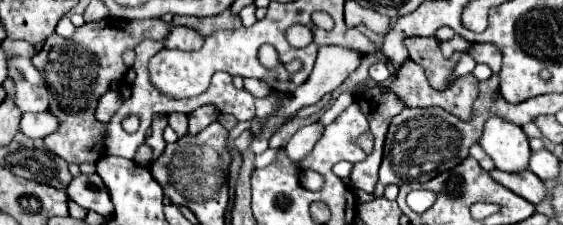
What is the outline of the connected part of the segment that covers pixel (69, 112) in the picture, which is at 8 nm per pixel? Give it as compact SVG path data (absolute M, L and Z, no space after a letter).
M102 20L76 28L70 40L52 34L32 64L50 88L50 112L60 120L60 128L44 138L48 150L64 158L68 164L96 164L106 156L104 134L106 124L94 118L102 94L114 78L126 74L122 52L134 50L144 38L164 38L168 26L160 20Z

